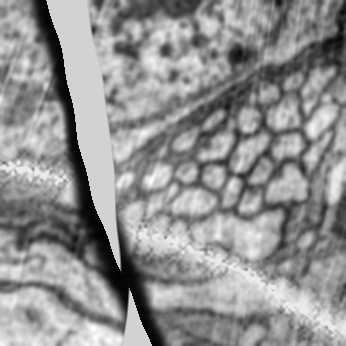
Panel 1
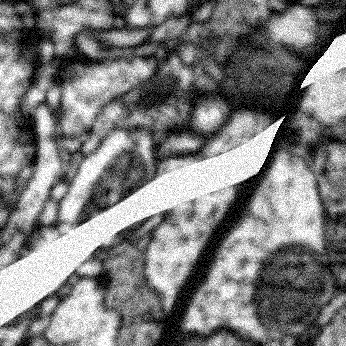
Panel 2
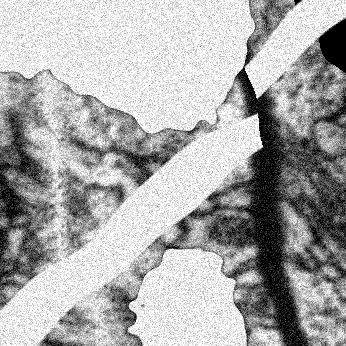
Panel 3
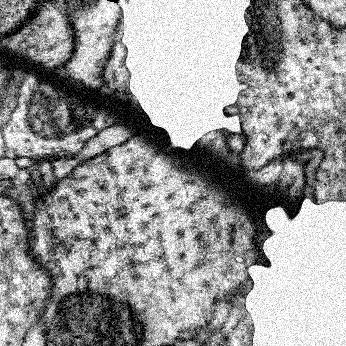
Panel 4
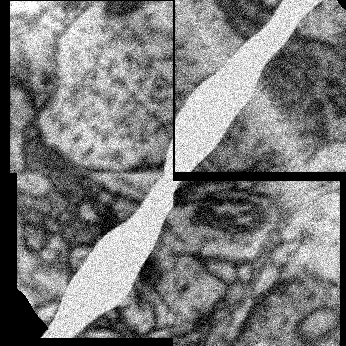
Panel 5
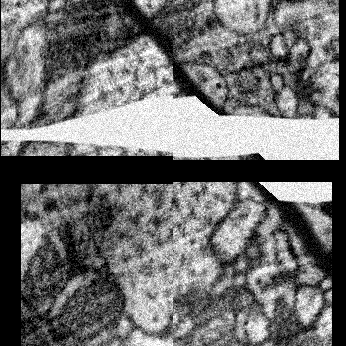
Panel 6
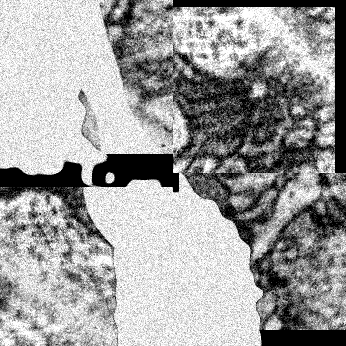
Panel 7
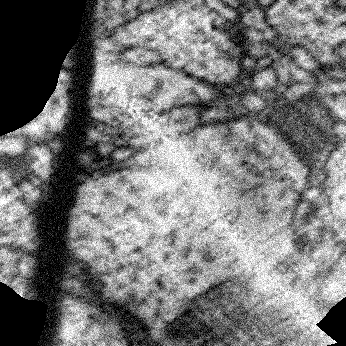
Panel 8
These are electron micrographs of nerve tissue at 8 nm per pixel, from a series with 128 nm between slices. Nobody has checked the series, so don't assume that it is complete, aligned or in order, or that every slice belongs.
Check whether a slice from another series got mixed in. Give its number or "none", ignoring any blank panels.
1

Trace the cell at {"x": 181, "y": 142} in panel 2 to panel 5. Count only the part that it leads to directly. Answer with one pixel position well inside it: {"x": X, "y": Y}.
{"x": 197, "y": 190}

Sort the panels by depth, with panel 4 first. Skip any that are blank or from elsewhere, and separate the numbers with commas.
4, 7, 2, 8, 5, 3, 6

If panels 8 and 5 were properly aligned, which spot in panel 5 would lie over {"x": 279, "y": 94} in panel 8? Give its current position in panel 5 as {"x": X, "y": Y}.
{"x": 75, "y": 178}

